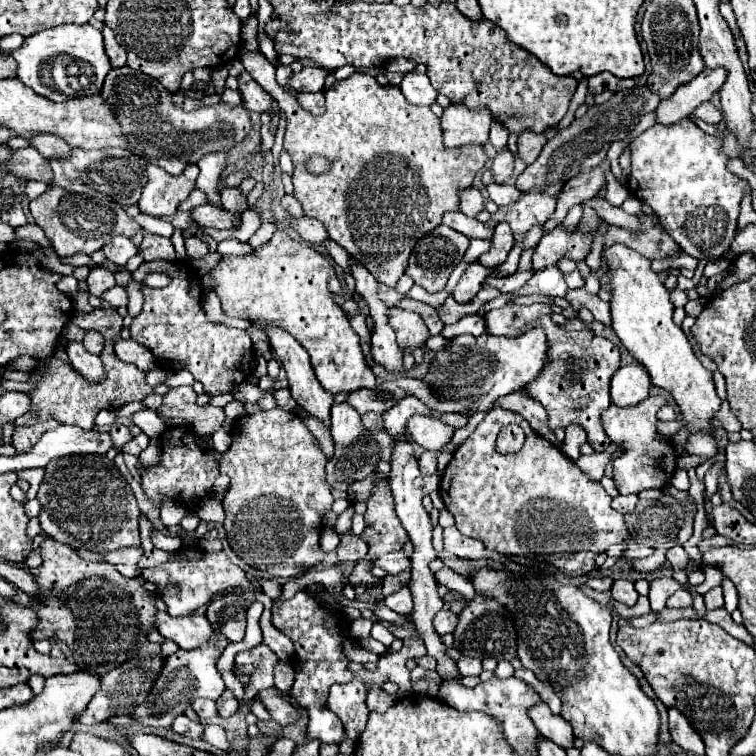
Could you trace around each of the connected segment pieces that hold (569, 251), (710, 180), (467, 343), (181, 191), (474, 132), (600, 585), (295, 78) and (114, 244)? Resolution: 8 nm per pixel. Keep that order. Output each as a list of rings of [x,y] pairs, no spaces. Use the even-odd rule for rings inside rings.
[[[562,226],[554,228],[548,232],[536,246],[534,256],[532,256],[532,270],[540,270],[546,266],[554,266],[560,258],[568,256],[574,262],[580,262],[588,256],[590,244],[592,244],[594,232],[592,234],[582,234],[578,228],[568,234]]]
[[[682,120],[674,126],[654,124],[640,136],[630,142],[632,150],[632,166],[628,176],[628,192],[638,200],[646,202],[660,220],[660,226],[674,238],[674,242],[694,258],[716,260],[724,252],[728,252],[730,242],[736,234],[736,220],[740,212],[740,200],[750,186],[726,170],[726,160],[720,152],[722,142],[716,136],[702,132],[694,122]]]
[[[530,330],[518,338],[508,336],[492,336],[482,334],[474,338],[472,334],[462,334],[450,338],[444,348],[434,352],[428,374],[420,378],[430,386],[436,398],[440,400],[466,400],[470,398],[470,406],[462,412],[466,418],[476,412],[486,412],[498,398],[520,390],[528,382],[532,382],[544,366],[546,358],[546,334],[544,330]]]
[[[148,164],[146,174],[148,174],[148,184],[142,190],[138,208],[142,214],[166,218],[174,216],[178,204],[186,200],[188,194],[194,190],[194,182],[198,178],[198,166],[190,164],[180,176],[170,176],[160,166]]]
[[[450,104],[442,114],[444,146],[458,148],[466,144],[486,144],[492,116],[488,110],[468,110],[466,106]]]
[[[588,578],[584,582],[584,586],[592,588],[592,590],[598,590],[598,592],[604,592],[604,590],[610,590],[612,588],[612,578]]]
[[[302,68],[298,74],[292,74],[290,78],[290,86],[296,90],[296,92],[320,92],[324,90],[324,80],[330,72],[324,70],[324,68]]]
[[[114,236],[110,244],[106,244],[104,254],[108,260],[112,260],[118,266],[126,266],[126,262],[138,254],[138,248],[134,246],[134,242],[126,236]]]

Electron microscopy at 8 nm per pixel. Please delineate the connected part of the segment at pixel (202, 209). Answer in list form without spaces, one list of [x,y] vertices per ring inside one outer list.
[[[212,204],[196,206],[194,210],[190,210],[190,216],[198,226],[208,226],[208,228],[232,228],[240,224],[240,220],[234,218],[234,214],[230,214],[228,210],[220,210]]]

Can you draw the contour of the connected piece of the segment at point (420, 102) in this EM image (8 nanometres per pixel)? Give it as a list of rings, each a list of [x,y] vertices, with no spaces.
[[[418,72],[404,74],[400,90],[406,96],[406,100],[410,104],[414,104],[414,106],[430,106],[430,104],[436,102],[436,96],[438,96],[438,92],[430,84],[428,76],[426,74],[418,74]]]

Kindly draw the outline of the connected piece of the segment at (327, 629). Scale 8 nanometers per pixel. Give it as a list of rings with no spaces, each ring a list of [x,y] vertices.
[[[298,592],[294,598],[288,598],[286,602],[274,602],[272,606],[272,622],[274,626],[284,632],[296,646],[296,680],[290,688],[292,700],[296,700],[300,706],[304,706],[310,714],[308,722],[308,740],[318,738],[320,742],[342,742],[344,740],[344,728],[338,716],[330,710],[326,710],[326,698],[328,688],[336,682],[350,682],[354,676],[348,672],[346,664],[348,658],[342,652],[342,642],[350,636],[348,634],[348,620],[342,614],[328,612],[316,604],[314,598],[308,596],[308,592]]]

